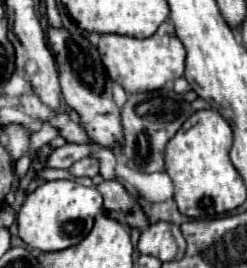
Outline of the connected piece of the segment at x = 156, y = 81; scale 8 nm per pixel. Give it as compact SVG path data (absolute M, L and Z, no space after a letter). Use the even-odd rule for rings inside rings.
M171 20L163 22L159 30L149 38L131 38L121 34L101 34L99 38L99 54L107 68L111 80L121 84L127 94L149 92L161 88L165 82L183 76L185 70L185 48L181 40L175 36Z

